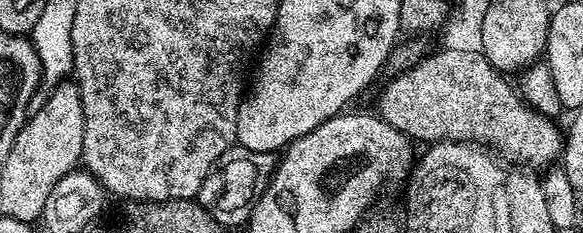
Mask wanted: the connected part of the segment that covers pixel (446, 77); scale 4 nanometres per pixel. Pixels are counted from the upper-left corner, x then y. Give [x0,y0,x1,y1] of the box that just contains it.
[376,47,564,168]

